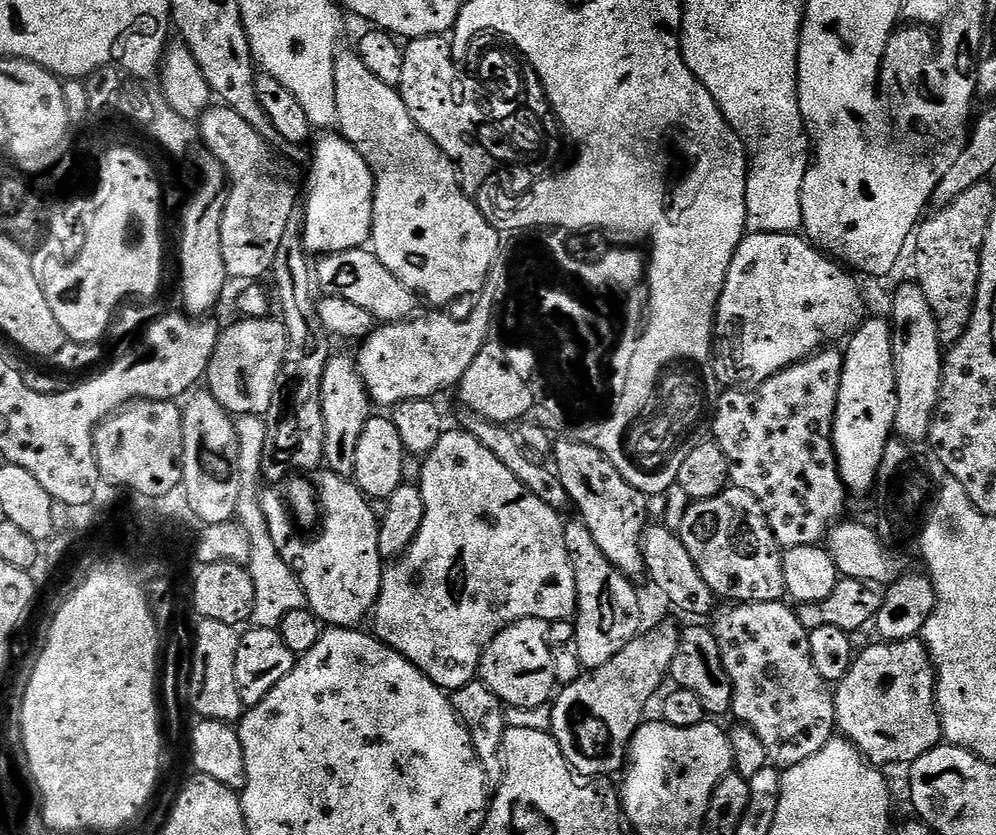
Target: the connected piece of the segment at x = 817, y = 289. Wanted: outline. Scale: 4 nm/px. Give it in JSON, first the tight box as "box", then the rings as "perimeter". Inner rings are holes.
{"box":[714,232,866,390],"perimeter":[[[748,232],[730,262],[724,289],[716,304],[714,363],[717,381],[728,390],[751,390],[774,374],[815,356],[827,345],[824,344],[827,340],[843,341],[851,337],[866,319],[860,288],[851,275],[851,271],[845,270],[803,235]]]}

